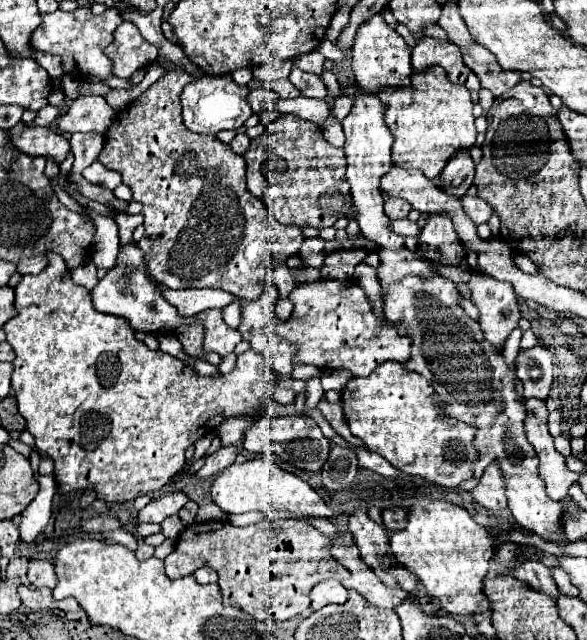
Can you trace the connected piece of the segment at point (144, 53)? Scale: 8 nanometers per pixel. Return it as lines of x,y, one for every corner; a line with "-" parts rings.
124,21
114,33
114,43
106,47
106,55
114,61
116,77
130,77
136,69
154,63
158,49
142,39
134,23

